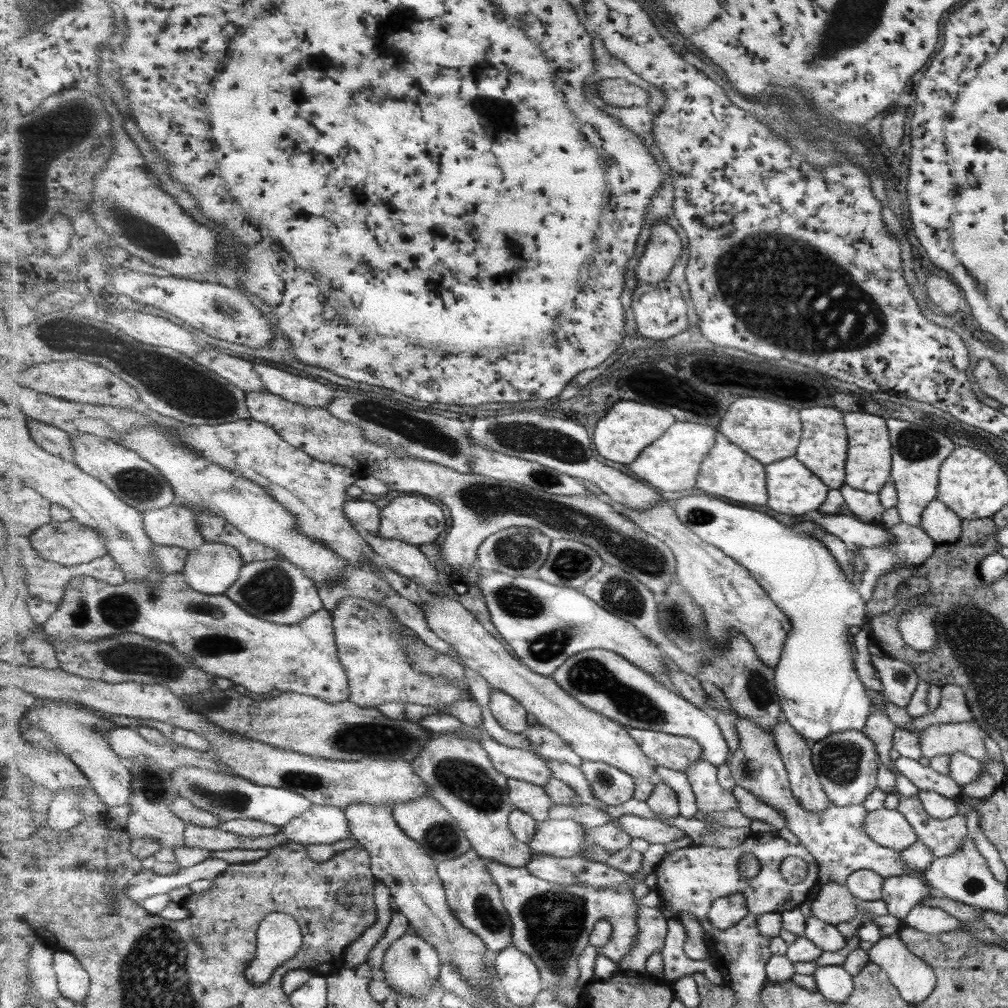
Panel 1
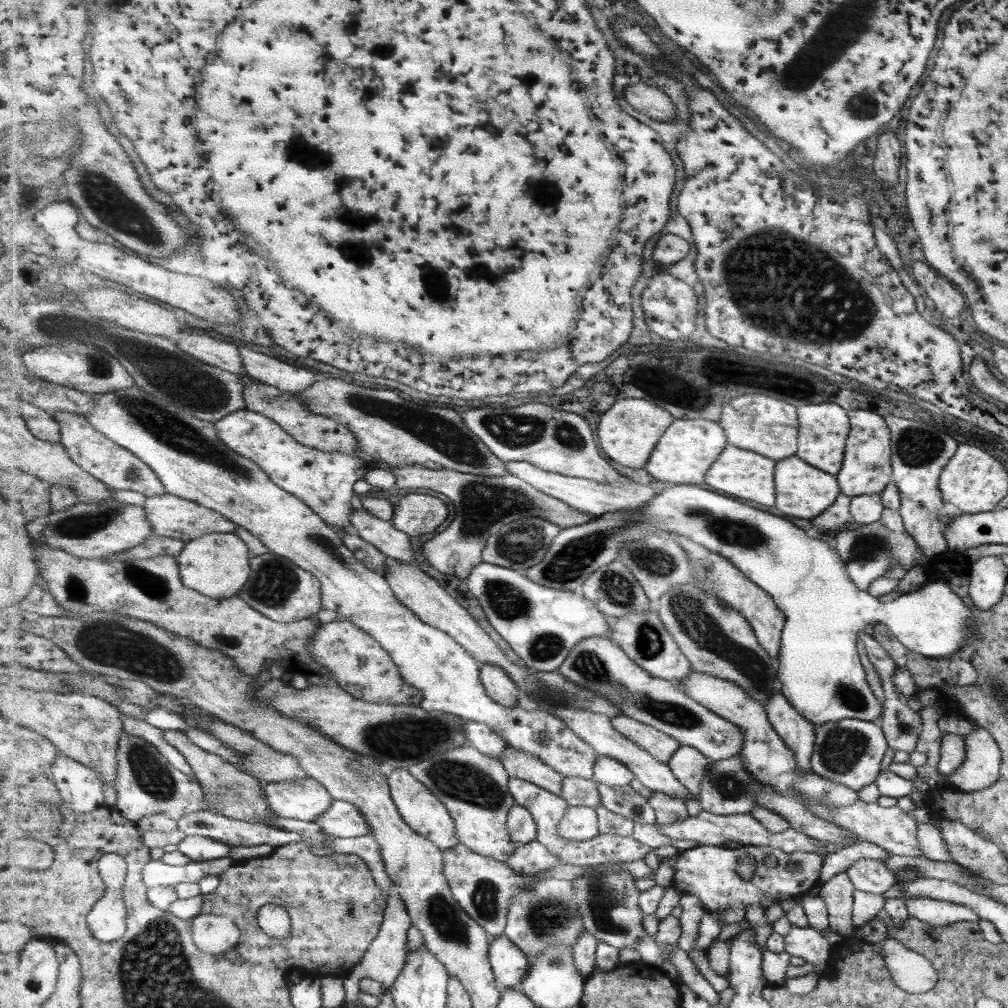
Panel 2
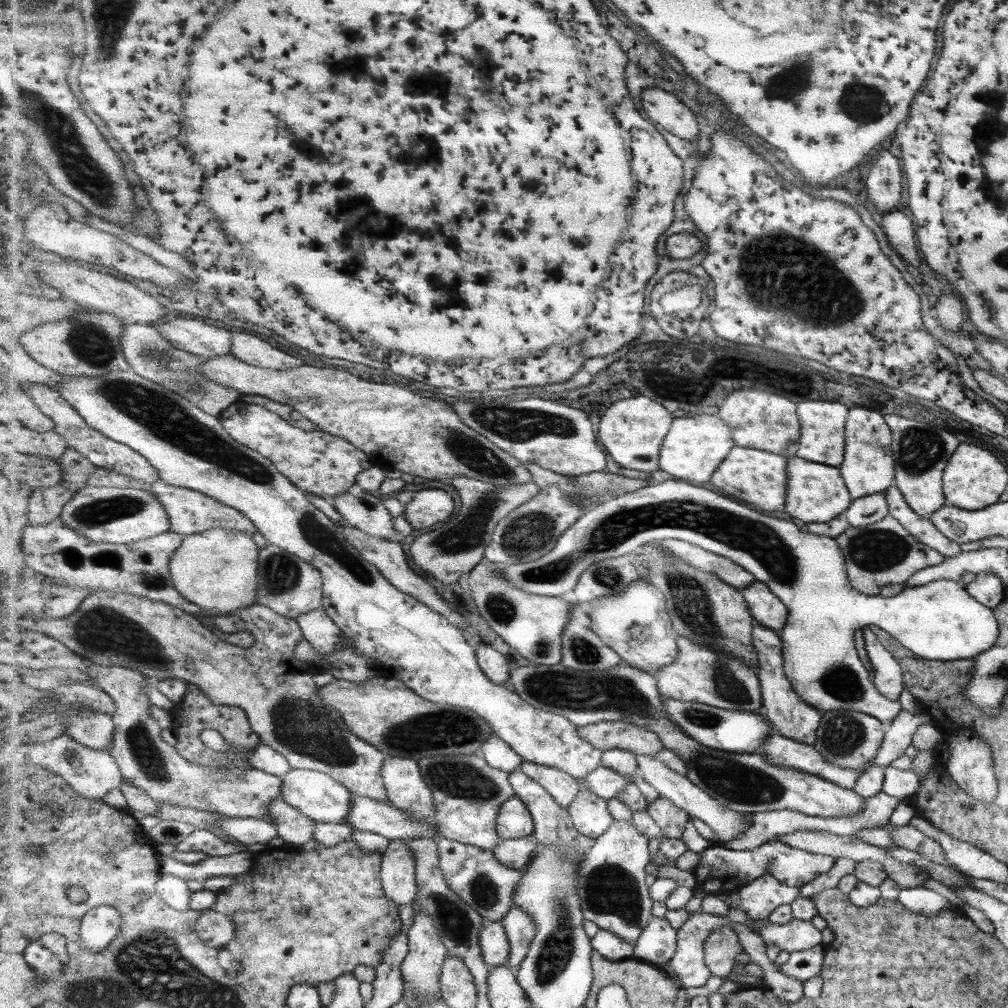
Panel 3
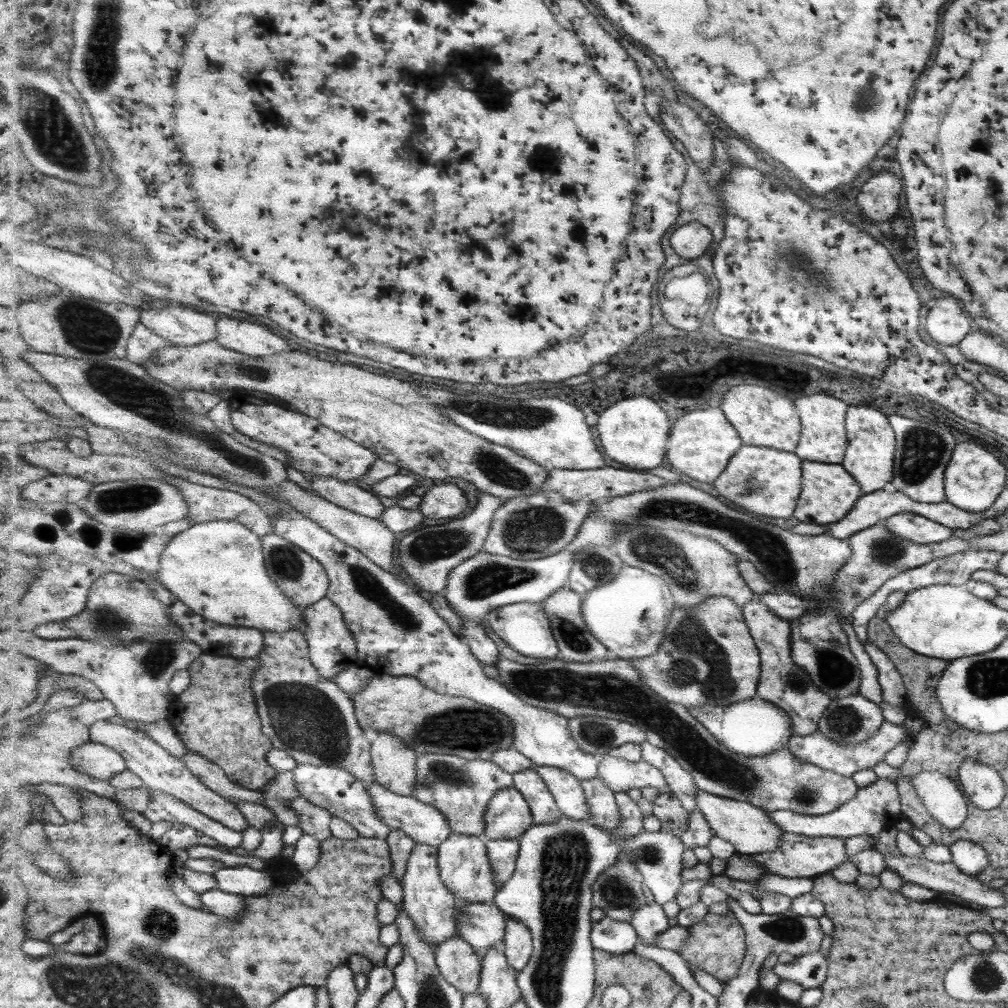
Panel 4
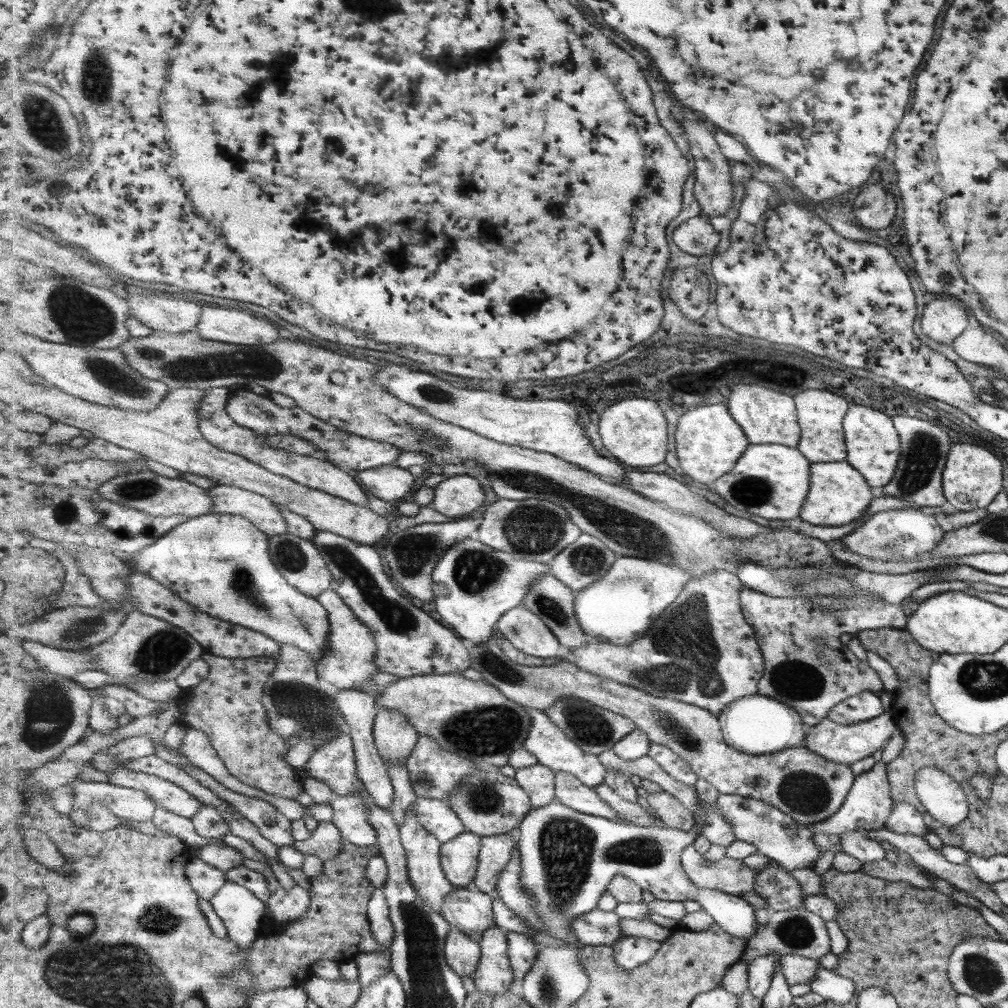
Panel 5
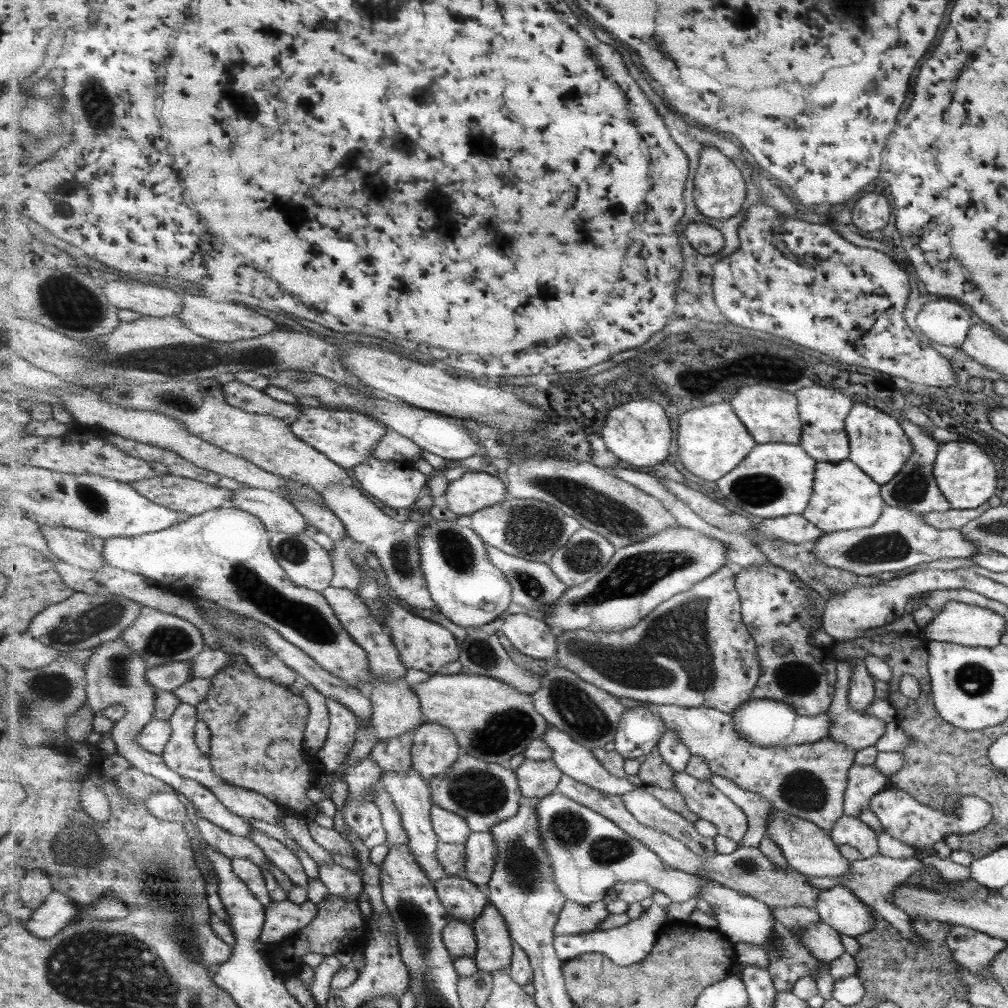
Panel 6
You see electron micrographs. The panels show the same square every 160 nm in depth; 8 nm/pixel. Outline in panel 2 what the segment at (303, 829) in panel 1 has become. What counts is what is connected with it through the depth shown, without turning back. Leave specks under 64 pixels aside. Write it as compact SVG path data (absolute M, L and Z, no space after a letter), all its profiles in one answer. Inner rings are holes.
M335 800L327 814L314 821L321 829L335 838L354 838L371 834L371 827L359 808L345 800Z

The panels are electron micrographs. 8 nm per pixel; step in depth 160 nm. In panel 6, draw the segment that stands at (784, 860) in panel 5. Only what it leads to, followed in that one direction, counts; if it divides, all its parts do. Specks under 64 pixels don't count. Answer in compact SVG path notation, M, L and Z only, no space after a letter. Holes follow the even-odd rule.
M778 809L773 810L767 835L771 835L769 838L781 847L785 859L801 875L845 879L851 872L852 858L840 846L835 846L833 840L824 834L819 826L813 825L810 821L802 820L800 816Z

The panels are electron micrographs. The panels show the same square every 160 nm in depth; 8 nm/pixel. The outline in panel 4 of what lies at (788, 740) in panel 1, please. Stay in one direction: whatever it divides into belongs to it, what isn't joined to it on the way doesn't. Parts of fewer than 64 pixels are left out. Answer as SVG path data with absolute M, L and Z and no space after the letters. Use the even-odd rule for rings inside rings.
M755 600L744 606L743 611L747 627L762 656L762 679L759 681L758 695L789 713L795 735L813 734L818 730L818 720L822 718L822 712L831 700L818 690L807 673L792 659L791 619L785 620L777 616L766 604Z

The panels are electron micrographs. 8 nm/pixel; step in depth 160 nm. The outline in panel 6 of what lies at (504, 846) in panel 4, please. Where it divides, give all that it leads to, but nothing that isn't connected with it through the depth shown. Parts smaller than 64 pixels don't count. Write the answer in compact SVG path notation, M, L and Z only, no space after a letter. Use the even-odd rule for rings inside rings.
M474 832L469 842L465 844L467 849L467 865L465 870L459 873L463 879L471 880L475 884L489 884L495 871L495 857L498 848L490 832Z

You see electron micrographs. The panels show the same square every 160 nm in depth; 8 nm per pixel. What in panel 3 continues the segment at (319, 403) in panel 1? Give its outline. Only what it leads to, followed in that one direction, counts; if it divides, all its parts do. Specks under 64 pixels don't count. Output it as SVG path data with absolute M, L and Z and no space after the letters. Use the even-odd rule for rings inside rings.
M233 332L233 336L235 338L231 338L231 342L233 342L231 354L243 363L271 370L290 370L290 368L303 364L301 358L291 356L291 354L271 346L269 342L257 338L257 336L251 336L245 332Z

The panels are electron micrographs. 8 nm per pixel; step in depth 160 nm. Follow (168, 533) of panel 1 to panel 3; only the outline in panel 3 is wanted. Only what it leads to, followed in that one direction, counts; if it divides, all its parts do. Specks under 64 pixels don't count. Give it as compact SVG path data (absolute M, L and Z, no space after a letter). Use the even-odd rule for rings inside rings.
M159 479L158 482L151 484L150 491L156 494L161 504L164 504L165 510L170 516L170 531L183 534L184 537L197 534L198 532L205 532L212 528L234 528L249 534L254 534L258 531L255 523L251 522L243 512L233 506L227 506L215 500L212 496L203 494L198 490L173 486Z

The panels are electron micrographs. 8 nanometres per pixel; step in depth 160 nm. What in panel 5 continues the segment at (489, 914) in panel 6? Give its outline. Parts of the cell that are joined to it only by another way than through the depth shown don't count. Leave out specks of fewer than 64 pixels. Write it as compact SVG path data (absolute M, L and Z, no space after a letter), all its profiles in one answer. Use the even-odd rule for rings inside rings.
M494 924L481 939L482 958L473 974L476 987L481 992L490 992L494 997L511 988L515 979L509 955L510 941L507 931Z

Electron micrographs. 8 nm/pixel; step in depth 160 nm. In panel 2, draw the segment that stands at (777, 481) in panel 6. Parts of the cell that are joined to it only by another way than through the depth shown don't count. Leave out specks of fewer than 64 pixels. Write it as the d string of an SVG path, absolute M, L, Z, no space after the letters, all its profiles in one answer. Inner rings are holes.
M728 444L722 455L711 466L706 476L705 485L738 500L753 500L753 502L759 502L765 506L776 506L775 472L777 463L777 460L763 456L758 452L751 452L751 449L747 450L734 444Z

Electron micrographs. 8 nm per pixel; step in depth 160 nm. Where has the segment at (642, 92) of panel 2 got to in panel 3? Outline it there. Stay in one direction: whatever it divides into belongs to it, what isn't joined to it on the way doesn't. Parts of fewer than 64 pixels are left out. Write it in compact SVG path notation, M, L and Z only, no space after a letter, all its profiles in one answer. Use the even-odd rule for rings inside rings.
M647 88L641 98L647 116L651 116L651 120L657 124L663 124L673 136L691 142L699 138L699 124L695 120L695 114L677 96L661 88Z

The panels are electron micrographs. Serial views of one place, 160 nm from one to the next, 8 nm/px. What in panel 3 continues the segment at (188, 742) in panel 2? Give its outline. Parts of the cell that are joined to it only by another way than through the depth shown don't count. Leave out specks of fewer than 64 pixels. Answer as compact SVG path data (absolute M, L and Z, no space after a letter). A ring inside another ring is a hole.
M282 798L273 800L273 804L269 806L269 815L273 815L271 822L277 826L289 847L302 846L315 838L317 821L303 815Z

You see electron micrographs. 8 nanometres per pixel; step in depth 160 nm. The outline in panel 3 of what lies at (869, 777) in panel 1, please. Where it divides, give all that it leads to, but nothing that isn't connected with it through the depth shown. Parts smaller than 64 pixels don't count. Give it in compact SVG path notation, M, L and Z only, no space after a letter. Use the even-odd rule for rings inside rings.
M828 710L821 712L821 722L817 728L817 738L812 744L829 764L839 768L864 768L868 766L881 744L886 724L876 718L853 710Z

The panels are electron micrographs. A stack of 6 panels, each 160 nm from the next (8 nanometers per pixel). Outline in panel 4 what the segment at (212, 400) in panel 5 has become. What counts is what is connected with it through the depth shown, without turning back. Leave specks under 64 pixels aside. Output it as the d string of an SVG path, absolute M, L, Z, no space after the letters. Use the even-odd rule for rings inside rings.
M304 477L309 480L313 490L323 498L369 518L380 519L385 512L381 500L367 490L356 486L355 483L343 482L335 477Z

